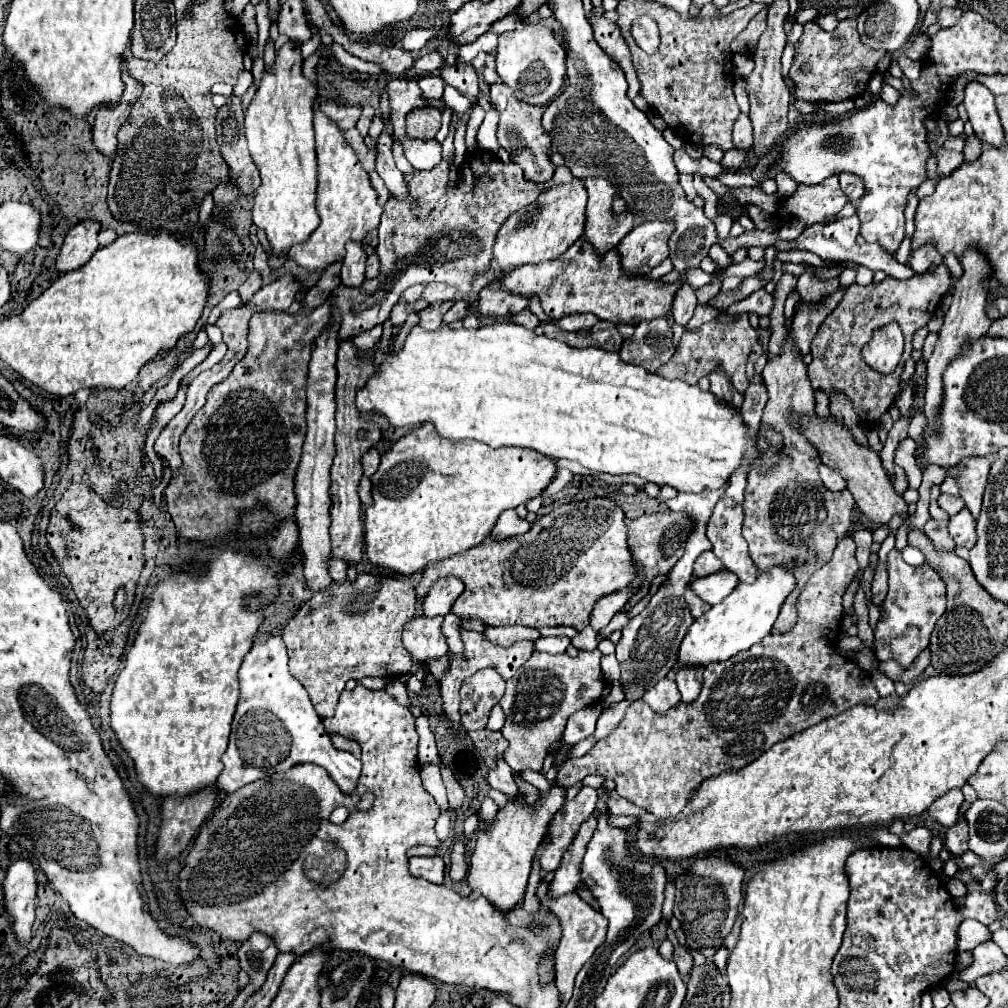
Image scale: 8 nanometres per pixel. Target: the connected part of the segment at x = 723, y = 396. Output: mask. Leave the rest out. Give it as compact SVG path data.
M713 372L709 376L711 380L711 392L719 398L719 400L725 400L725 404L733 404L733 408L741 408L743 404L743 396L731 386L729 378L723 374L723 372Z

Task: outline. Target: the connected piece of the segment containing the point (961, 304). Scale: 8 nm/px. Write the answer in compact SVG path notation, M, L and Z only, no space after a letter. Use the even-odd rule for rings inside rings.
M969 250L961 258L961 266L963 266L963 276L957 282L957 288L955 288L955 294L953 294L953 304L951 304L951 308L945 316L945 324L939 330L939 340L935 344L935 352L927 362L927 390L925 390L925 406L923 406L923 412L927 416L927 424L933 424L933 420L937 420L939 410L941 410L941 400L943 400L941 374L957 358L959 352L967 350L969 344L973 344L973 340L981 338L991 326L991 320L985 314L989 264L985 264L985 258L977 250Z

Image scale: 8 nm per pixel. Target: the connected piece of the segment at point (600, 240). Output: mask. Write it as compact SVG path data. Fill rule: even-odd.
M585 180L585 188L589 192L585 238L599 254L605 254L633 228L633 214L613 214L611 200L617 196L617 188L609 180Z

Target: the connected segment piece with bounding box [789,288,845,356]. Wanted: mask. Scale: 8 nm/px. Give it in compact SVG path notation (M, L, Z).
M841 288L835 296L831 296L825 304L819 304L819 306L809 306L809 304L801 302L801 310L795 314L793 324L791 324L791 334L789 334L791 344L799 348L799 356L809 354L809 344L811 344L813 336L817 334L821 322L837 306L843 292L845 292L845 288Z

